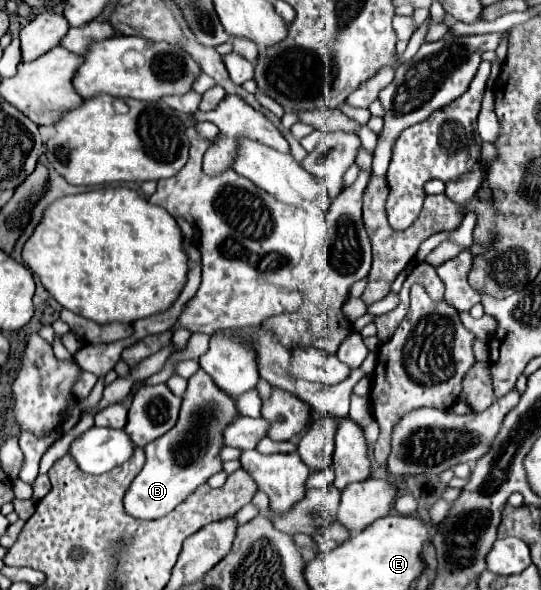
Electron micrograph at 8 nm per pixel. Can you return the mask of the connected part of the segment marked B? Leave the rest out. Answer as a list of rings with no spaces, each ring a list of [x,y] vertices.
[[[201,368],[187,382],[177,424],[143,448],[145,466],[125,494],[125,510],[135,518],[153,520],[165,516],[201,484],[205,484],[209,476],[223,470],[219,452],[223,448],[225,428],[239,416],[235,400],[217,388],[217,384]]]

